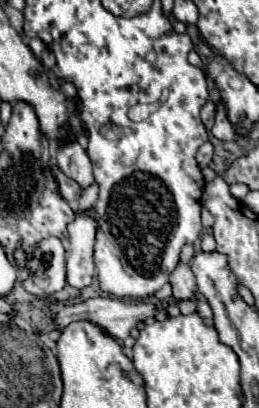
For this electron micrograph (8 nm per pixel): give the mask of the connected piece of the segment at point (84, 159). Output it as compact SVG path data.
M68 143L68 145L58 147L58 167L70 179L74 179L82 191L94 183L94 171L92 171L90 157L86 155L80 143Z

